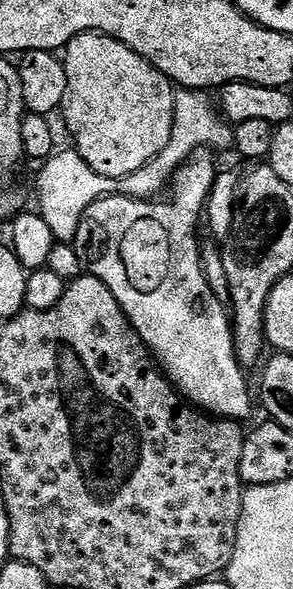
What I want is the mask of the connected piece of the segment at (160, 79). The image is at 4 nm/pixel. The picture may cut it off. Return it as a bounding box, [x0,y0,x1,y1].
[62,32,176,178]

